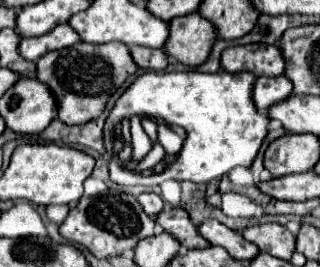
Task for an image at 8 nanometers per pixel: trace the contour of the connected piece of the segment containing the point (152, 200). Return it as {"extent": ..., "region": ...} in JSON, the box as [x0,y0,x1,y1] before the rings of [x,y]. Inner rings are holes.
{"extent":[138,192,164,216],"region":[[[154,192],[140,194],[140,196],[138,196],[138,202],[140,202],[140,206],[144,208],[144,212],[150,214],[150,216],[156,216],[156,214],[162,210],[162,206],[164,206],[164,200],[162,200],[158,194],[154,194]]]}

